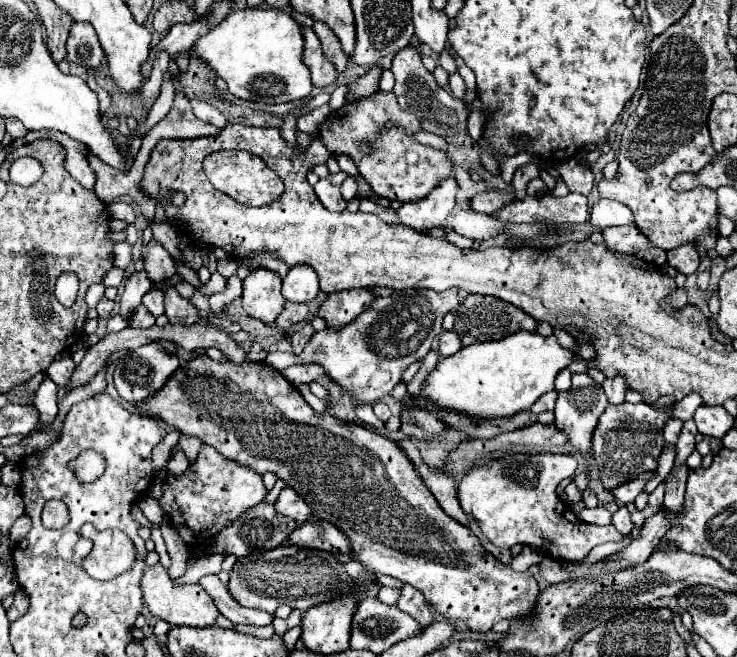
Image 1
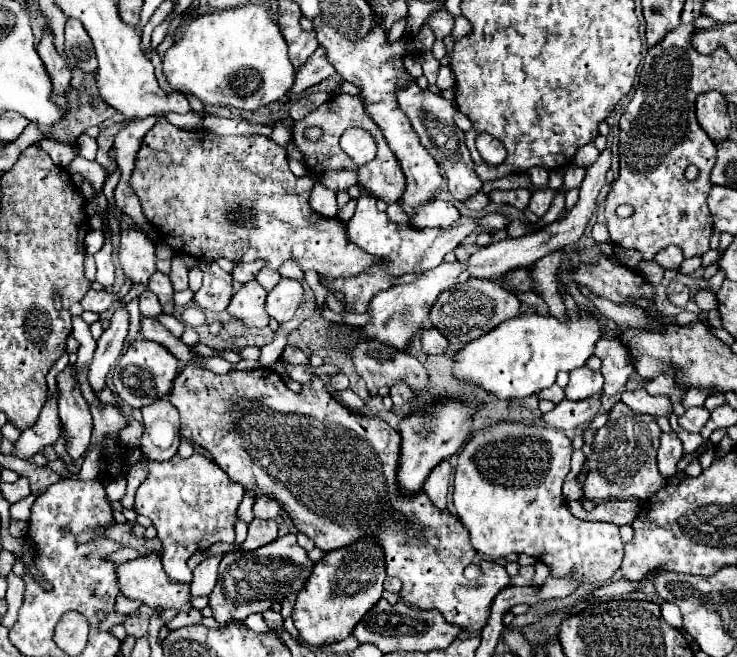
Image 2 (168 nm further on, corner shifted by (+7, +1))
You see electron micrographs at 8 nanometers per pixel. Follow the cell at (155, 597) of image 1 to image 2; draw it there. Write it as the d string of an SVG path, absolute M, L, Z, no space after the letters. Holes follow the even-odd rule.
M145 556L145 558L135 558L135 560L127 560L123 564L117 564L117 580L119 580L119 590L125 598L129 600L139 600L151 608L175 608L179 612L183 610L191 610L189 606L189 584L181 584L171 580L165 570L163 564L157 556Z

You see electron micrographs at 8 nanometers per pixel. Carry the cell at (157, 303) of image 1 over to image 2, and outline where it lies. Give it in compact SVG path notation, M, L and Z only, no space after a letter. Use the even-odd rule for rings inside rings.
M145 290L139 296L139 308L141 308L141 314L147 316L147 318L157 318L161 314L161 304L159 304L157 296L149 290Z

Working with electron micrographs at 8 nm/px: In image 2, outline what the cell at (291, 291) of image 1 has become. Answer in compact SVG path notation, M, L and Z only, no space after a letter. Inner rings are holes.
M281 278L281 282L267 296L267 314L279 324L287 322L293 318L301 302L303 302L301 284L291 278Z

